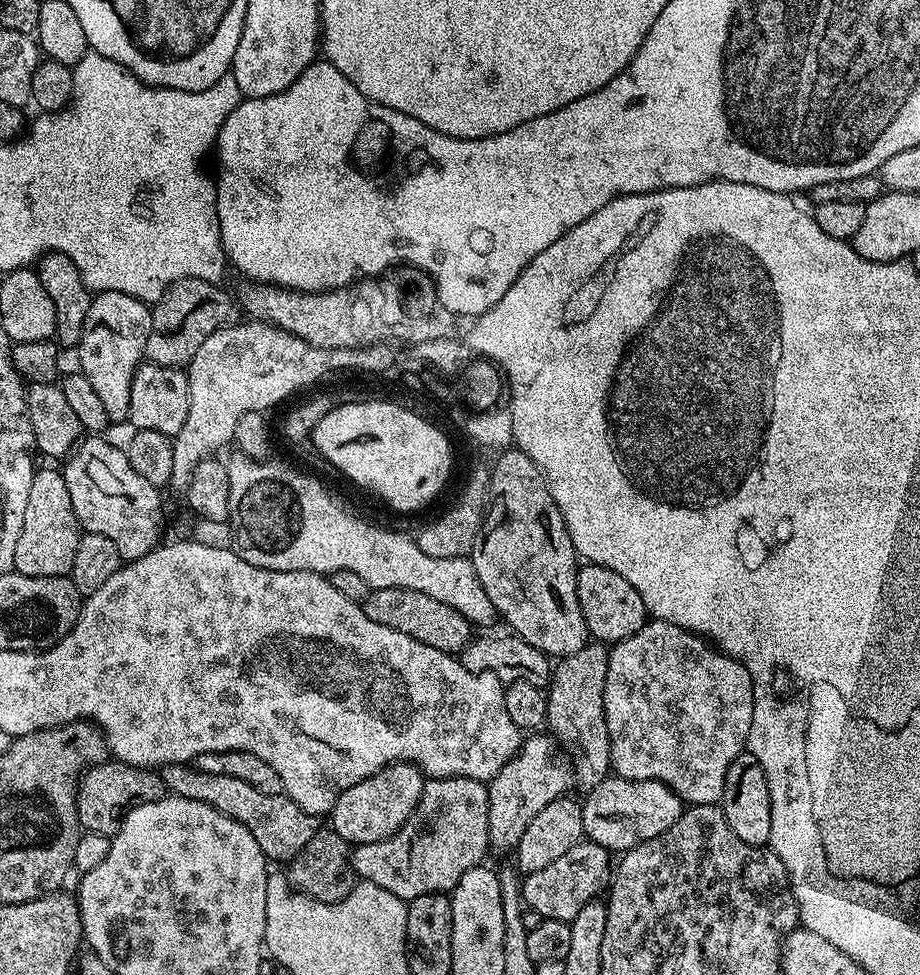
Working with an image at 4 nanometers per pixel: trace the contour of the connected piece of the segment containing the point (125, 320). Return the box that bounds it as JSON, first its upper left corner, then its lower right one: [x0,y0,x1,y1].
[79,292,152,421]

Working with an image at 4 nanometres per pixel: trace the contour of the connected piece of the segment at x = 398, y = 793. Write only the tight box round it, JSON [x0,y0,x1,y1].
[330,764,425,846]

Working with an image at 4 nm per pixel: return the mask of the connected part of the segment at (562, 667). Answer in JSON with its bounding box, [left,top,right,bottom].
[546,642,612,790]

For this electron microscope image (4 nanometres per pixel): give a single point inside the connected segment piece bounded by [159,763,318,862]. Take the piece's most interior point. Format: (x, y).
(280, 826)

